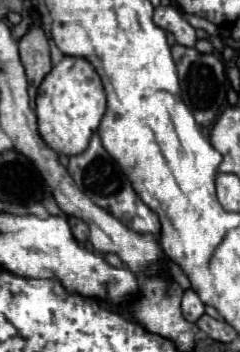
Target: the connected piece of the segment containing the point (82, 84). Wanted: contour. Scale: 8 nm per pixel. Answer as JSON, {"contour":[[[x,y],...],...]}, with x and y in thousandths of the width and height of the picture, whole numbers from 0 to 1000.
{"contour":[[[263,162],[179,224],[154,259],[146,327],[163,349],[163,389],[229,435],[296,446],[363,423],[379,384],[404,372],[438,321],[438,253],[388,185],[338,162]]]}

